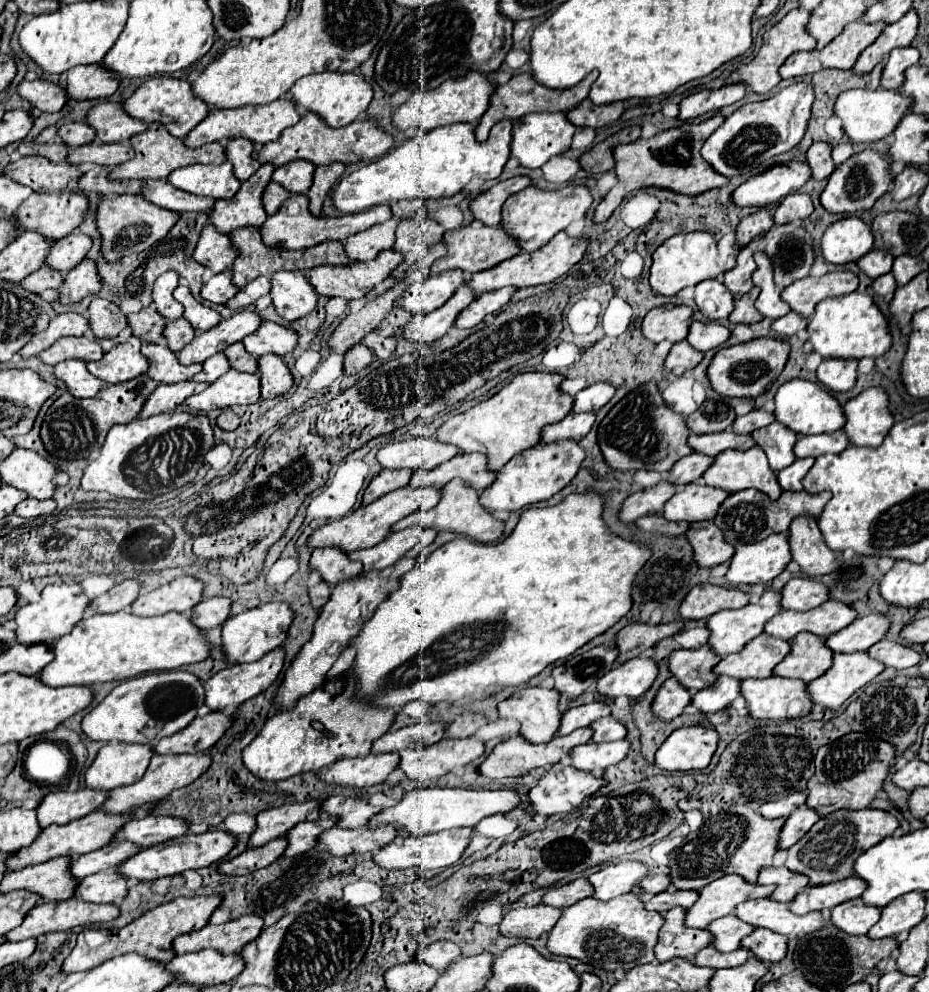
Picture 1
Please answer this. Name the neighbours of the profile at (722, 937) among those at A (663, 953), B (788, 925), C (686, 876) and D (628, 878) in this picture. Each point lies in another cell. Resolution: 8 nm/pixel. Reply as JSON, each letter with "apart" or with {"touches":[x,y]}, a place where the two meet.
{"A":{"touches":[710,936]},"B":{"touches":[742,920]},"C":"apart","D":"apart"}

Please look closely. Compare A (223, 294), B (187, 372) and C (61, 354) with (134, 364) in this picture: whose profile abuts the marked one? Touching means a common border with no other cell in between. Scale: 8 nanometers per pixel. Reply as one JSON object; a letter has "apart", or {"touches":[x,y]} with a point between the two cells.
{"A":"apart","B":{"touches":[144,357]},"C":{"touches":[96,360]}}

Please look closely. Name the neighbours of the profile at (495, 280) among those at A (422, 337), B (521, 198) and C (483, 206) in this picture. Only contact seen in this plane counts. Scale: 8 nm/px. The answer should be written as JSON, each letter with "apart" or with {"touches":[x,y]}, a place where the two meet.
{"A":{"touches":[469,291]},"B":{"touches":[542,245]},"C":"apart"}

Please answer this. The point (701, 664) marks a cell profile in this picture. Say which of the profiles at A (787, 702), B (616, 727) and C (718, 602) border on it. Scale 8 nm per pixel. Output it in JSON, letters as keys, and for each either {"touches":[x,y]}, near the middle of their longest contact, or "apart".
{"A":"apart","B":"apart","C":"apart"}

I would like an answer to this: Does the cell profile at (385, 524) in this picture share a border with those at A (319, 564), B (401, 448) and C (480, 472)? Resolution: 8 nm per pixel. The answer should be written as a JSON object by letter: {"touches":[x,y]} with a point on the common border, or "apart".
{"A":{"touches":[335,546]},"B":"apart","C":{"touches":[424,486]}}

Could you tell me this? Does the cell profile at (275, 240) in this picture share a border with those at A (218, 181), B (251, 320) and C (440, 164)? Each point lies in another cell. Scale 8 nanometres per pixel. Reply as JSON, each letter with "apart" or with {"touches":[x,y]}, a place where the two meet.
{"A":"apart","B":"apart","C":{"touches":[365,209]}}

